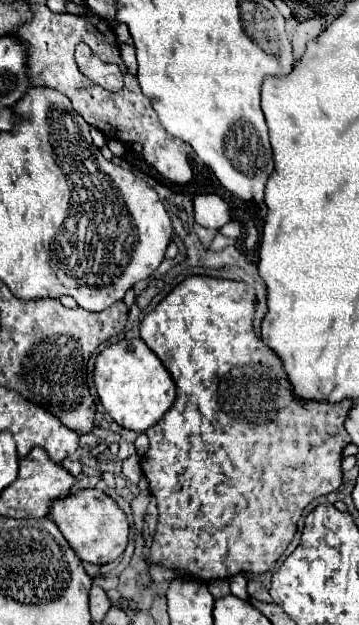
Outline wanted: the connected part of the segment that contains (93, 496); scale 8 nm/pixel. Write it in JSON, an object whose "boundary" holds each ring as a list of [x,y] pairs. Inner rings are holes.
{"boundary":[[[77,490],[75,494],[57,500],[51,506],[49,518],[57,524],[61,534],[67,538],[69,546],[83,562],[91,564],[109,564],[115,562],[127,548],[129,542],[129,520],[125,512],[117,506],[117,502],[105,492],[93,490]]]}

